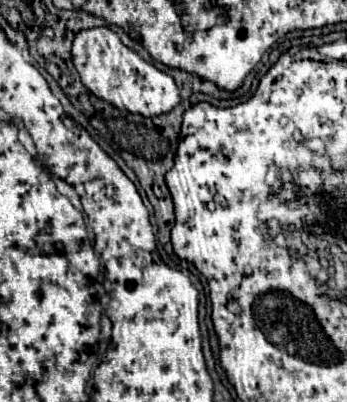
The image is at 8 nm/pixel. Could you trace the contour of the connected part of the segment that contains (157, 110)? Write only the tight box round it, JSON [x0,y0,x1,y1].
[72,27,180,117]

